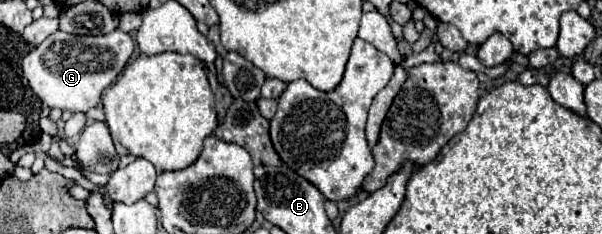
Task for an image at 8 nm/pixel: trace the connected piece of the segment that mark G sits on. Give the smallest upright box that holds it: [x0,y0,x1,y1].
[21,29,135,113]

